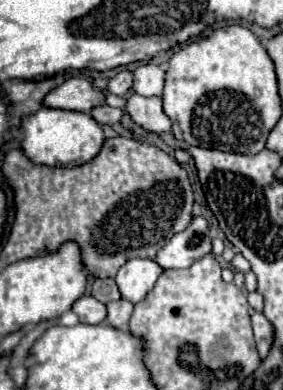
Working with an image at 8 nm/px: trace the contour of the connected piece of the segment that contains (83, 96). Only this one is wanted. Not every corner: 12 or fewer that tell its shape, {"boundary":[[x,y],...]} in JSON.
{"boundary":[[72,77],[52,89],[46,107],[90,113],[104,91]]}

